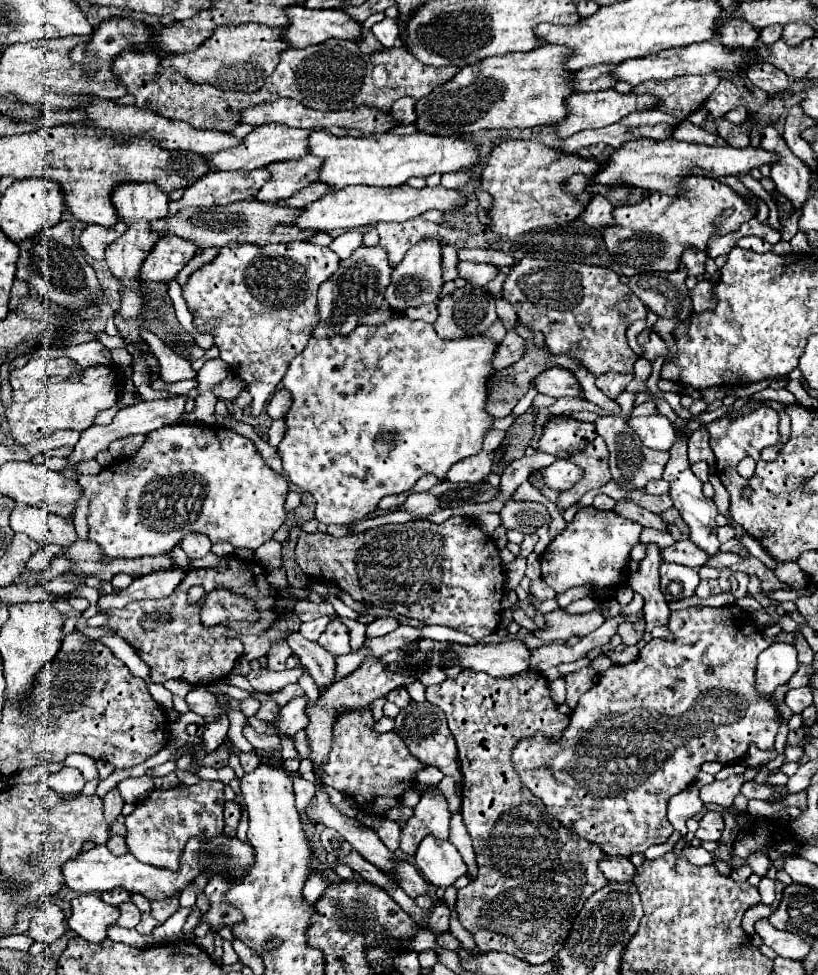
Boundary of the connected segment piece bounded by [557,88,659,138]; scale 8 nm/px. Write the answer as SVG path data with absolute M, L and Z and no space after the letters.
M613 88L611 90L599 90L599 92L575 92L567 98L567 108L569 108L569 116L557 124L557 134L561 138L569 138L581 130L597 130L597 128L605 128L609 124L621 122L627 114L631 112L639 112L639 110L653 110L659 104L659 100L655 96L649 94L619 94Z

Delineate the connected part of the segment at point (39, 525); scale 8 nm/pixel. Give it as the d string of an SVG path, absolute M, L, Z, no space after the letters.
M17 504L11 512L11 528L13 532L23 532L31 536L37 544L67 546L77 540L71 520L63 520L61 516L43 512L35 506Z

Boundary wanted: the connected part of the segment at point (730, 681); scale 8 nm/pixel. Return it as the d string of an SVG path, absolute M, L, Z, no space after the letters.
M695 606L695 608L677 610L677 612L671 612L671 620L669 620L667 626L675 634L675 642L653 638L651 642L645 644L645 648L639 650L637 660L633 660L629 664L623 664L623 666L613 664L605 672L599 674L597 684L581 696L573 716L571 716L571 724L567 726L567 730L563 732L563 738L559 742L551 742L543 736L535 736L531 740L521 740L513 750L515 770L519 772L523 784L537 798L543 800L549 814L553 818L557 818L563 826L567 826L575 836L581 836L589 842L599 844L607 852L607 856L615 856L615 858L629 858L631 854L643 854L649 846L667 842L667 838L673 834L673 826L667 820L667 802L669 802L671 796L683 792L685 788L689 788L693 784L701 764L705 764L709 760L717 760L721 764L727 764L735 758L743 758L747 754L749 746L753 746L753 744L759 750L773 750L775 734L777 734L777 728L779 728L779 720L777 720L777 714L775 714L775 708L773 708L771 700L763 700L761 696L755 696L755 664L757 664L757 656L769 644L774 642L794 644L794 634L792 632L781 631L773 638L765 638L763 632L757 628L755 620L751 618L751 622L749 622L747 618L735 616L733 606L719 606L719 608Z

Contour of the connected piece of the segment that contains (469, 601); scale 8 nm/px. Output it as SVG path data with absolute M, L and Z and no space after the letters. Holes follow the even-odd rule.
M453 516L443 524L427 520L385 524L343 538L321 532L301 534L295 546L295 562L307 578L329 580L353 600L425 624L449 626L475 640L495 632L501 620L503 562L493 538L483 534L469 516ZM401 594L407 594L407 598L401 600Z

